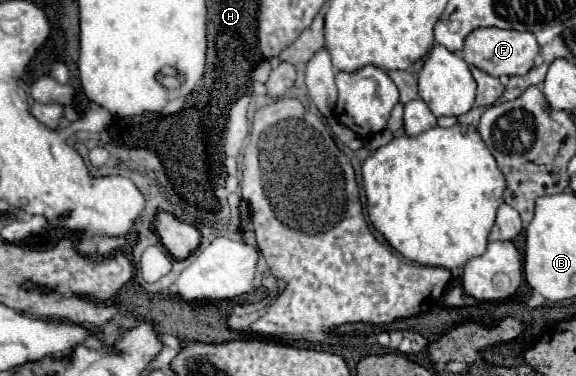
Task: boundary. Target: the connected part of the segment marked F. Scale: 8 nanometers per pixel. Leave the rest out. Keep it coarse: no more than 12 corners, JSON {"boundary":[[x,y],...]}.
{"boundary":[[487,27],[467,35],[461,57],[491,77],[525,75],[533,33]]}

